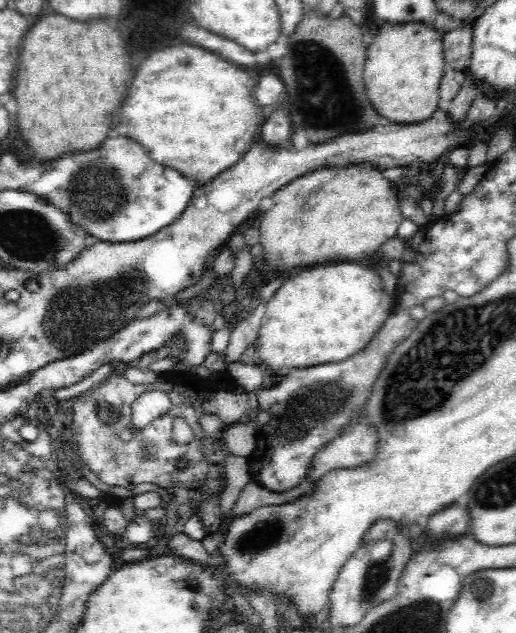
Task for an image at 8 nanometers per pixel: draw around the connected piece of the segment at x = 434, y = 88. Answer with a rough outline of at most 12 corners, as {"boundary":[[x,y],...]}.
{"boundary":[[381,24],[367,96],[385,122],[423,121],[448,69],[444,33]]}

